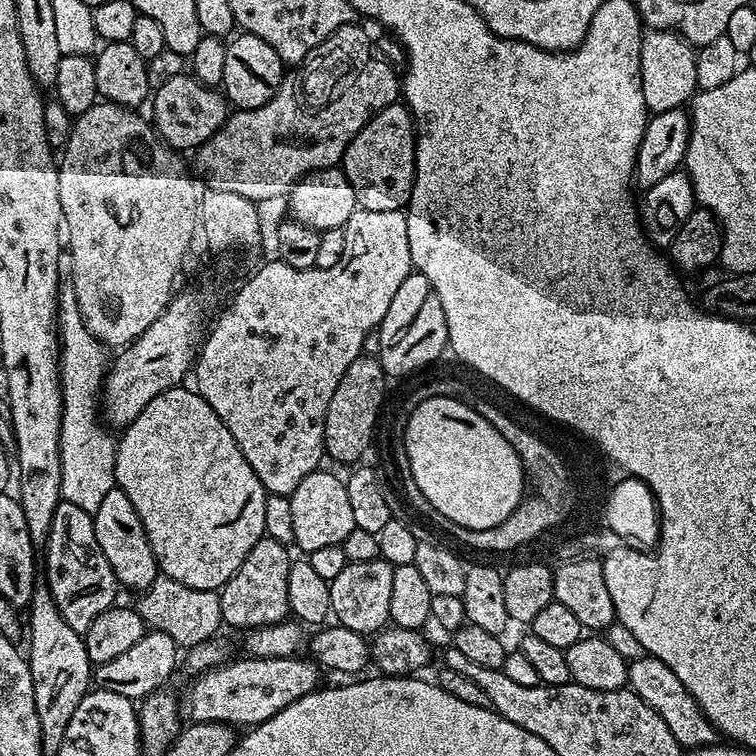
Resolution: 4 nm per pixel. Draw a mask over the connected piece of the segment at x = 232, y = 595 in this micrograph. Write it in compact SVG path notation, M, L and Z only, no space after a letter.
M264 535L261 540L254 542L254 550L246 554L239 570L219 589L222 618L227 627L239 630L265 628L289 619L286 581L290 579L293 557L288 556L288 551L286 545L274 542L274 538L269 536Z

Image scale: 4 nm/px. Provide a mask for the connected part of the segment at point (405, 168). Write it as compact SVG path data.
M397 102L375 113L351 139L340 163L353 186L357 207L366 210L402 210L408 203L416 176L415 124L407 105Z

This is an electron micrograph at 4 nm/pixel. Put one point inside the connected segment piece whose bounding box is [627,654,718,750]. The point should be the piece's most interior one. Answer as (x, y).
(650, 678)

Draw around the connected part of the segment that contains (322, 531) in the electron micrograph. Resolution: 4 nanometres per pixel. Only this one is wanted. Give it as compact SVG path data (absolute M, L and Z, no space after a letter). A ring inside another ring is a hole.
M317 470L306 474L302 482L298 482L298 490L288 497L290 502L290 519L294 521L294 544L304 554L314 550L322 550L326 546L343 545L346 534L357 526L354 513L350 507L348 485L332 472Z

